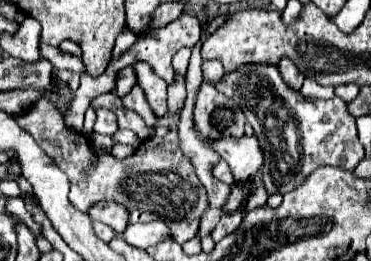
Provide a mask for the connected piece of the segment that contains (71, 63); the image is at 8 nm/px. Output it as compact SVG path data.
M41 46L41 56L47 58L57 70L73 70L73 72L79 72L79 74L85 74L85 64L79 56L73 56L73 54L67 54L63 52L61 48L55 48L55 46Z

